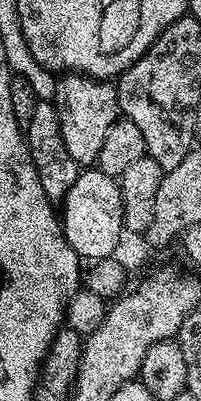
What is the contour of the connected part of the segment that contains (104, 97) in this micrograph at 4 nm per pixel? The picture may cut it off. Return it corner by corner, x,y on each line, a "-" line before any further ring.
64,73
56,80
56,112
58,121
62,125
62,141
66,141
66,149
70,157
81,169
88,169
96,163
98,153
102,153
102,145
106,141
106,133
110,125
118,117
120,102
116,96
115,86
106,79
92,79
88,75
77,75
75,73

